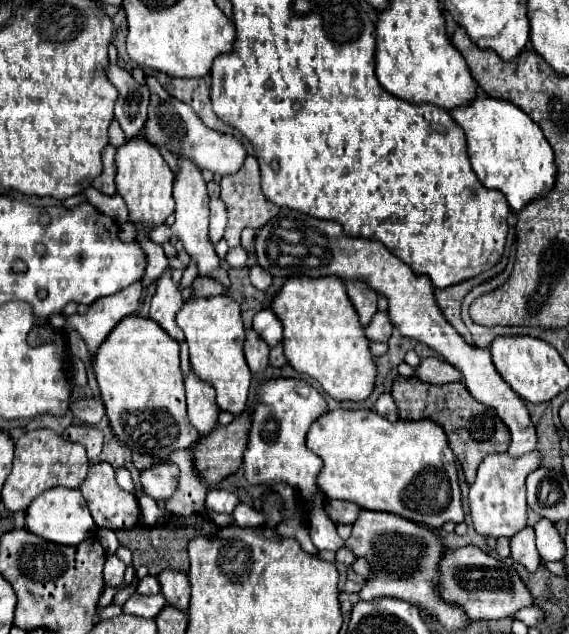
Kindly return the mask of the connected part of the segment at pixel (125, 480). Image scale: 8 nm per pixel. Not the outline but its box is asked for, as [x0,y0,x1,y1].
[115,467,135,493]

